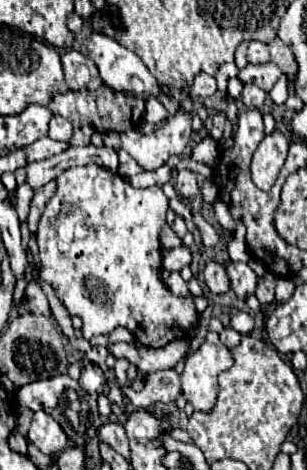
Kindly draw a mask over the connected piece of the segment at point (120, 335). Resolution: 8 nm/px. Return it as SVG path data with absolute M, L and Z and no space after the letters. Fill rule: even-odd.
M118 327L108 335L108 338L109 342L112 344L119 342L129 343L134 340L134 335L128 329Z

